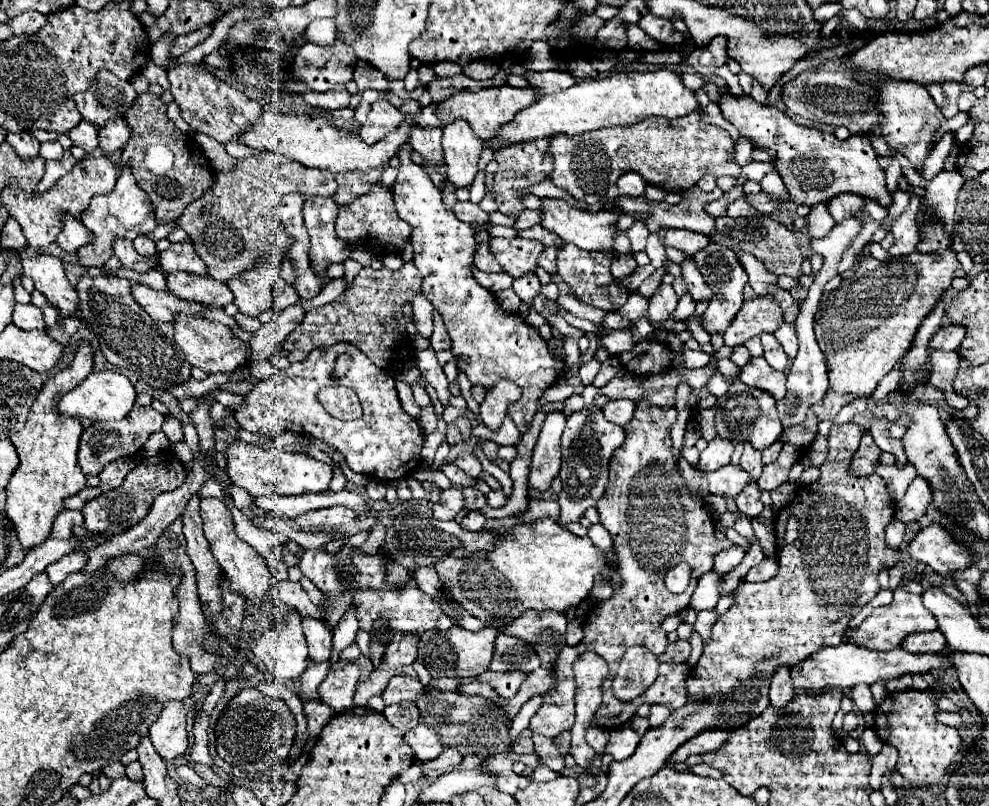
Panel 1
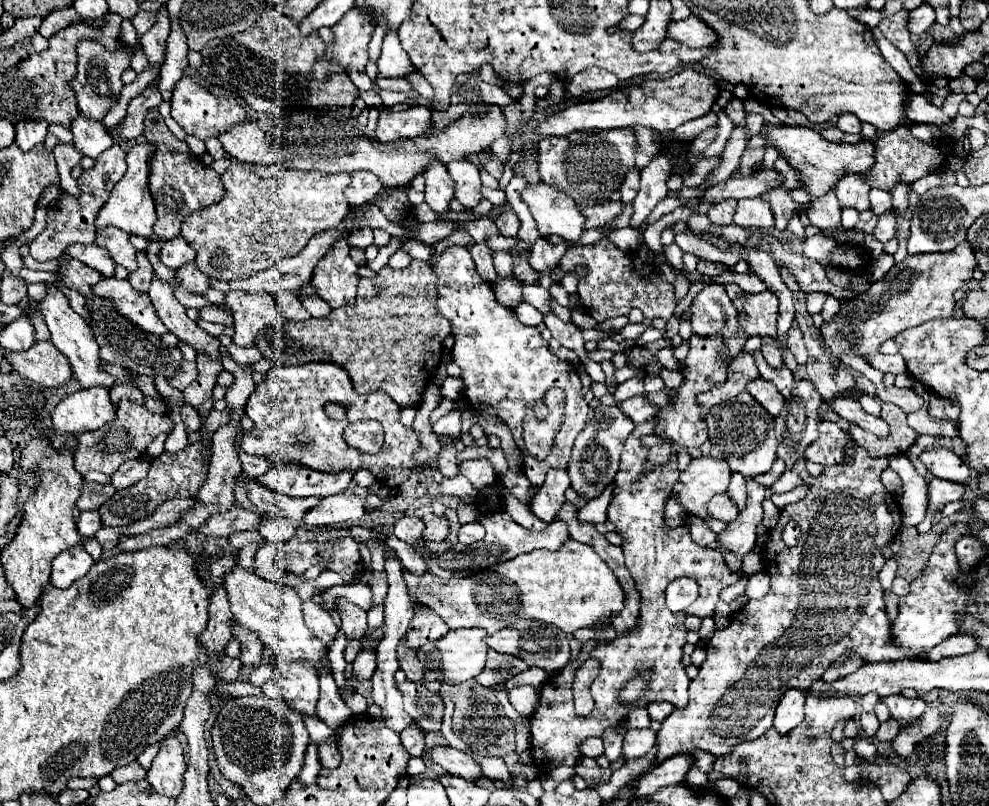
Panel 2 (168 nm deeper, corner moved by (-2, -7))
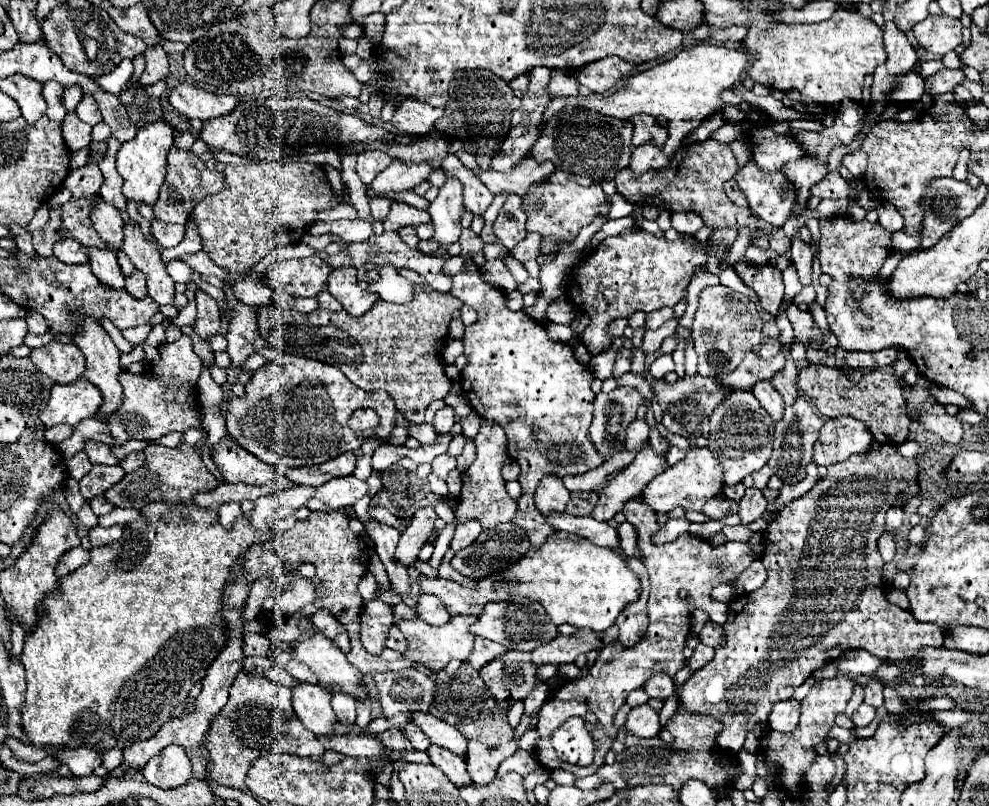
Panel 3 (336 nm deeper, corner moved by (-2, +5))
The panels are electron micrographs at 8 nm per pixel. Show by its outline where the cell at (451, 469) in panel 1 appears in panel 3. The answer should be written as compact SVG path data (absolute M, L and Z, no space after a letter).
M408 424L408 434L416 438L420 444L432 444L438 438L430 424Z

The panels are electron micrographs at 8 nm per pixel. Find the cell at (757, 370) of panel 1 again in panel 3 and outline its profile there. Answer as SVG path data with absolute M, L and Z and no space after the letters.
M766 380L754 384L752 388L752 394L758 398L758 402L762 404L762 408L772 416L774 422L782 420L782 414L784 414L784 400L782 396L778 396L778 392L774 390L774 386Z

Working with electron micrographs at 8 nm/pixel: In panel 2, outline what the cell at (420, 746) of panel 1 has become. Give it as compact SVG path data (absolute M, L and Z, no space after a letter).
M442 744L432 746L428 750L428 758L454 776L462 776L466 780L474 780L474 778L482 776L480 766L472 760L470 754L464 754L460 750L450 748L450 746L442 746Z

